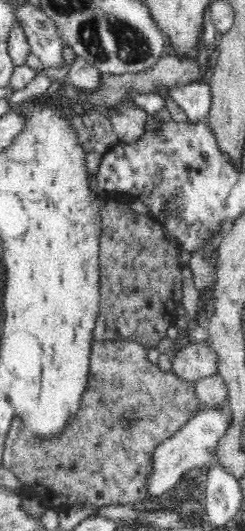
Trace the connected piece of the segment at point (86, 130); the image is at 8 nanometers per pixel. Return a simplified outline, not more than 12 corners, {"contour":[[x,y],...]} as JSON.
{"contour":[[108,116],[72,119],[82,147],[103,155],[120,143]]}

